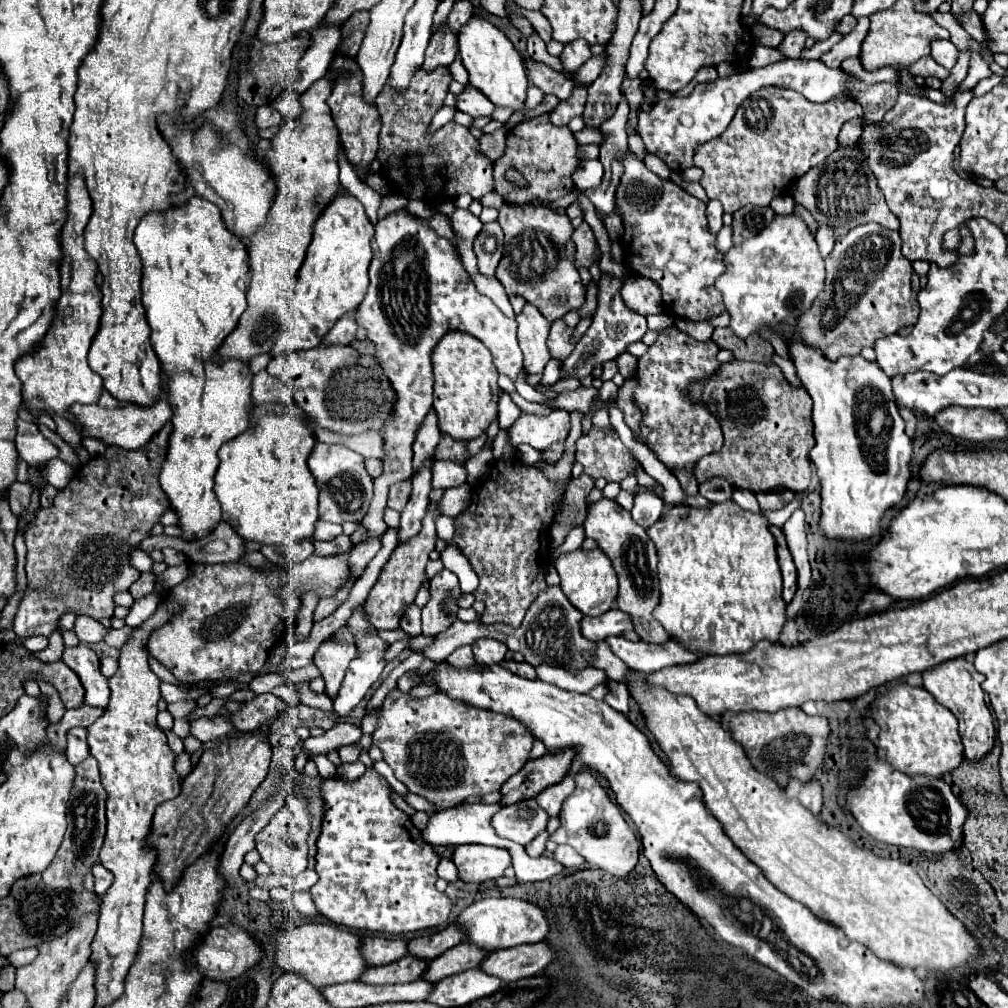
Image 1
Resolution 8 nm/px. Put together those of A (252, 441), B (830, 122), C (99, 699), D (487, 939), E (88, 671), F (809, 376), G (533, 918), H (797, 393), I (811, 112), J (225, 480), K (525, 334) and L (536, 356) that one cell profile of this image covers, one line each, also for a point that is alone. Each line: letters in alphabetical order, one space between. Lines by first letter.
A J
B I
C E
D G
F
H
K L

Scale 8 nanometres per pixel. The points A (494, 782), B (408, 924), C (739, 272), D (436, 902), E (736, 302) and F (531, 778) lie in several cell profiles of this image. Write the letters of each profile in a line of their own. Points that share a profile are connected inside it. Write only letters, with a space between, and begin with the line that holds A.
A
B D
C E
F

